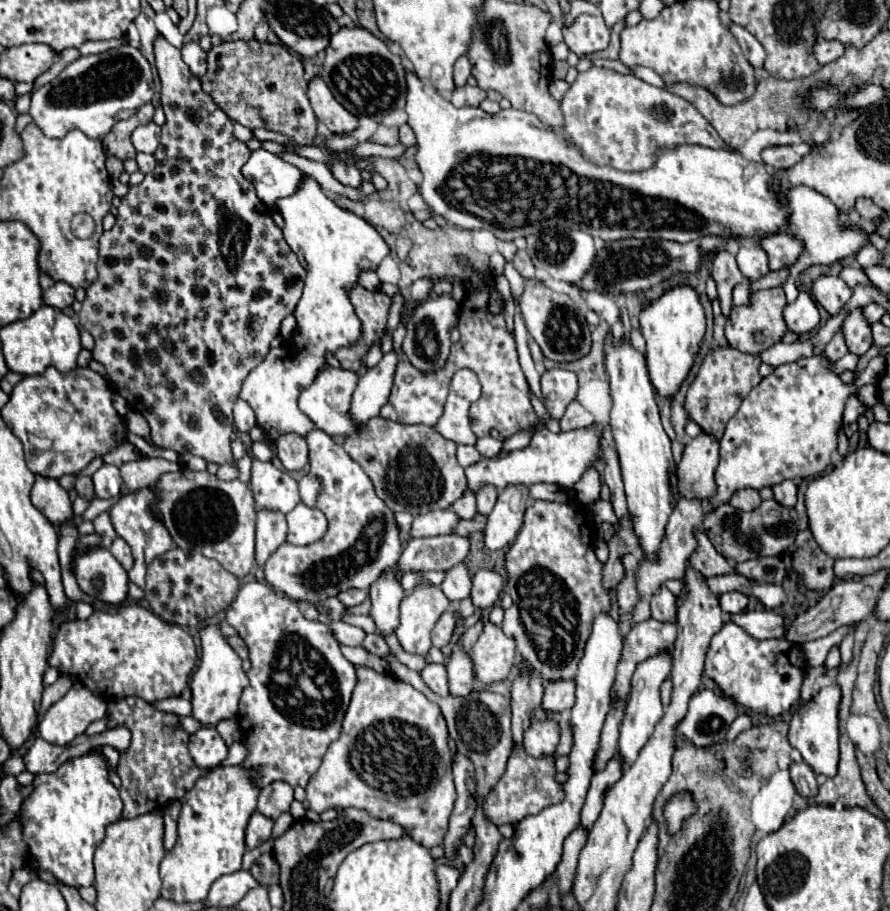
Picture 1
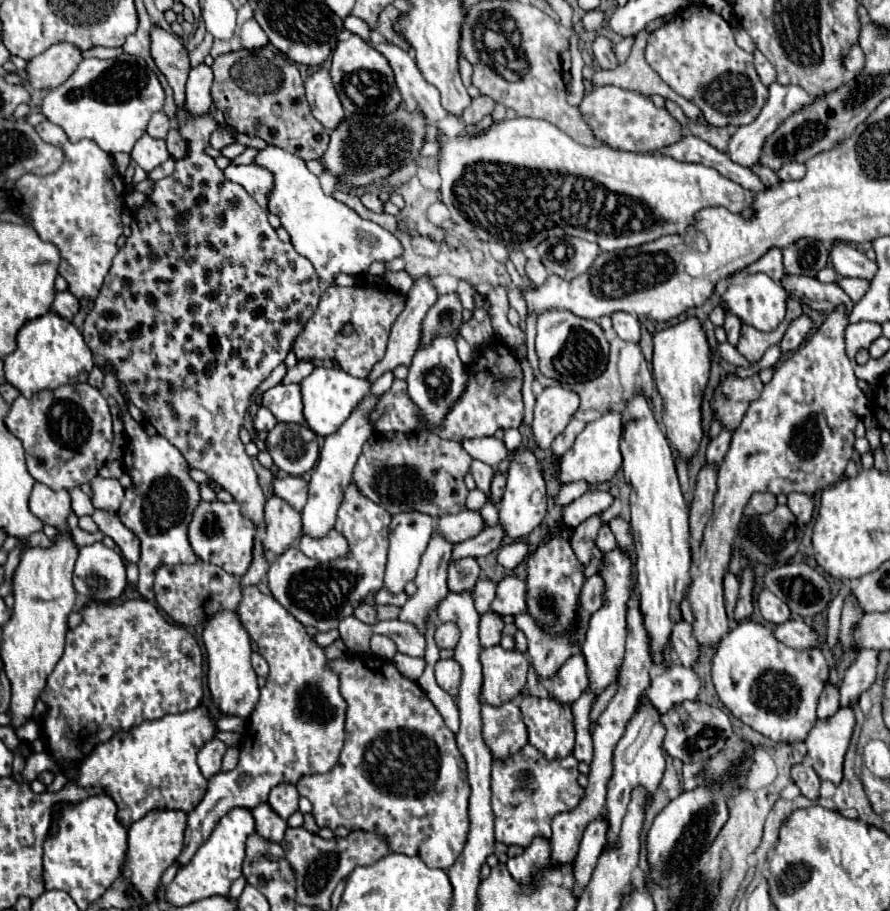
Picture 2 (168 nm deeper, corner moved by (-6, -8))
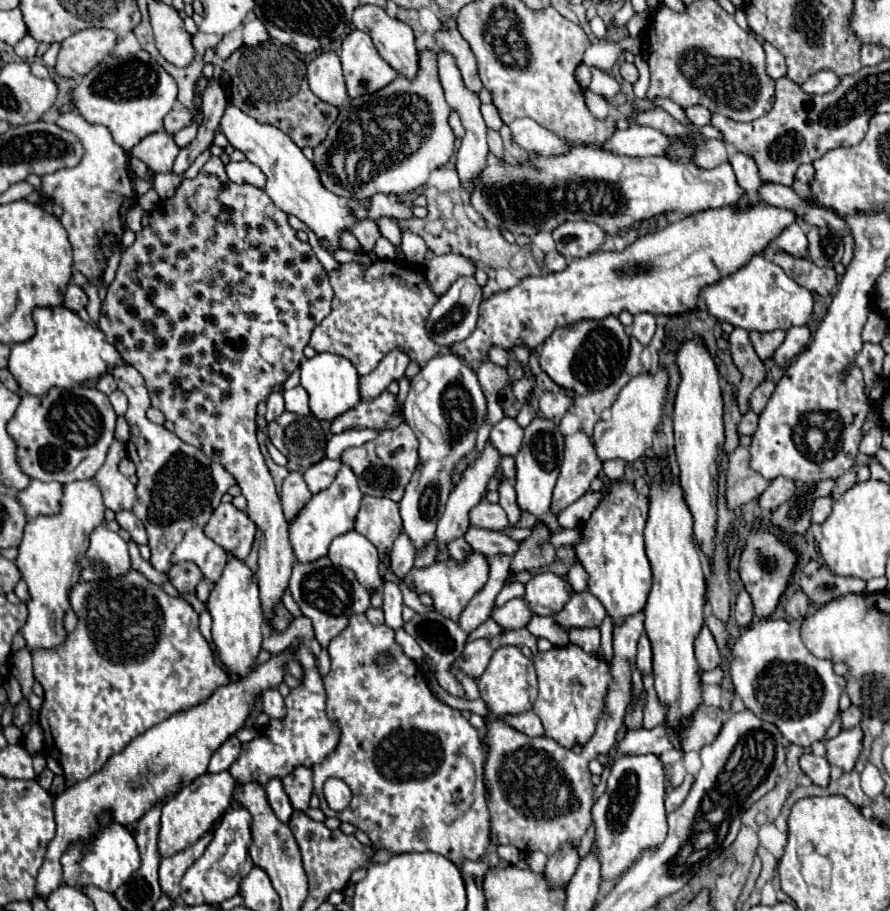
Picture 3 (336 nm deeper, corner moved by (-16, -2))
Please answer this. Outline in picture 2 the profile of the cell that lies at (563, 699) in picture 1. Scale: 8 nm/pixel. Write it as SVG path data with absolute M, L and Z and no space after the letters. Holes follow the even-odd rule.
M582 654L570 656L558 674L550 680L552 696L558 698L562 704L572 704L578 696L588 688L588 674L586 674L586 660Z

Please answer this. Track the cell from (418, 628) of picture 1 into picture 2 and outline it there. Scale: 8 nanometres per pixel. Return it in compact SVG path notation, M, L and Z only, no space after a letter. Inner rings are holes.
M438 532L432 534L414 580L418 592L402 606L398 620L412 622L422 632L426 630L426 618L434 614L434 606L438 606L438 602L448 594L446 568L452 556L452 546L454 544Z

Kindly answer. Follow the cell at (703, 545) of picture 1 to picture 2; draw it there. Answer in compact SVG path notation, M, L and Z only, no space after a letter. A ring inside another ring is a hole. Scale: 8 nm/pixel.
M726 574L726 582L724 582L724 602L726 602L726 614L728 618L732 618L734 614L734 606L736 606L736 600L738 600L738 578L734 574Z

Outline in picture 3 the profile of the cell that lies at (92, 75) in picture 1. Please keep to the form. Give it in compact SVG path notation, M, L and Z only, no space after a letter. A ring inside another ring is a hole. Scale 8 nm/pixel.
M106 56L70 90L70 98L70 104L88 124L106 126L114 142L130 152L144 136L162 130L162 118L176 102L176 82L154 60L144 62L136 56Z

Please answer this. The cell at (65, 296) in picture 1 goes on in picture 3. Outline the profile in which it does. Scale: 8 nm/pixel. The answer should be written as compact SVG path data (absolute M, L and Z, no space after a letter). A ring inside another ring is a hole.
M70 282L68 290L64 294L64 306L70 308L70 310L74 310L74 312L80 312L86 306L86 302L88 302L86 292L80 286L76 286L74 282Z

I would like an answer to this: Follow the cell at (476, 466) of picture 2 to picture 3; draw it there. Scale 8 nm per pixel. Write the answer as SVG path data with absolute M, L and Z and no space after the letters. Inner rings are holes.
M496 472L496 478L500 480L500 486L498 486L498 494L500 494L500 506L506 510L508 514L508 520L510 524L514 526L522 514L522 510L518 508L516 504L516 492L514 492L514 486L510 484L508 478L504 478L500 472Z

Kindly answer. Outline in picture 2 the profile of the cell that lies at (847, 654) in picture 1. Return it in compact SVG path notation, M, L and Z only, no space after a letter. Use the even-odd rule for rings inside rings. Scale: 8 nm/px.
M838 710L828 720L818 720L810 738L806 738L808 756L812 758L812 768L822 780L840 784L844 754L850 746L854 732L854 712Z

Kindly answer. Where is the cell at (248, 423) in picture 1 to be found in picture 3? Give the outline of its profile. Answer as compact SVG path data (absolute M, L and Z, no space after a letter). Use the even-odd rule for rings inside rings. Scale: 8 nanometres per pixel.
M272 392L268 396L268 408L266 408L266 422L270 424L272 420L276 420L276 416L284 414L286 408L284 408L284 398L282 398L282 392Z

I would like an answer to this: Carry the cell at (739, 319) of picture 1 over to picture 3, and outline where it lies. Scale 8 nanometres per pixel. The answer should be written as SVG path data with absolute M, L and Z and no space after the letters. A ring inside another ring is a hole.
M776 330L776 332L750 332L750 340L754 344L756 354L760 356L760 360L770 360L776 352L776 348L784 342L786 332L784 330Z

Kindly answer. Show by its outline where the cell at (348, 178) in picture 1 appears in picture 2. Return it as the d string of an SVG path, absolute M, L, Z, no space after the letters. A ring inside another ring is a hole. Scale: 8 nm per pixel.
M371 192L365 193L360 200L362 200L362 204L368 210L372 210L372 212L384 212L384 204L382 204L382 201L375 194Z

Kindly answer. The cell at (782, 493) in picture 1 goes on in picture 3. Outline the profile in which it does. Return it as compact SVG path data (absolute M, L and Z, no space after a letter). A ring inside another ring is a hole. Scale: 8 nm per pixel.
M828 496L816 498L814 506L812 506L812 522L822 524L830 516L830 510L832 510L832 498L828 498Z

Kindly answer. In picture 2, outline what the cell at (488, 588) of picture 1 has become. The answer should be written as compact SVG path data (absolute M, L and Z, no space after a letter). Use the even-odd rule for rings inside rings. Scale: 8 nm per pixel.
M508 576L502 582L498 582L496 598L492 602L492 610L504 616L516 616L524 614L528 610L526 606L526 582L516 576Z

